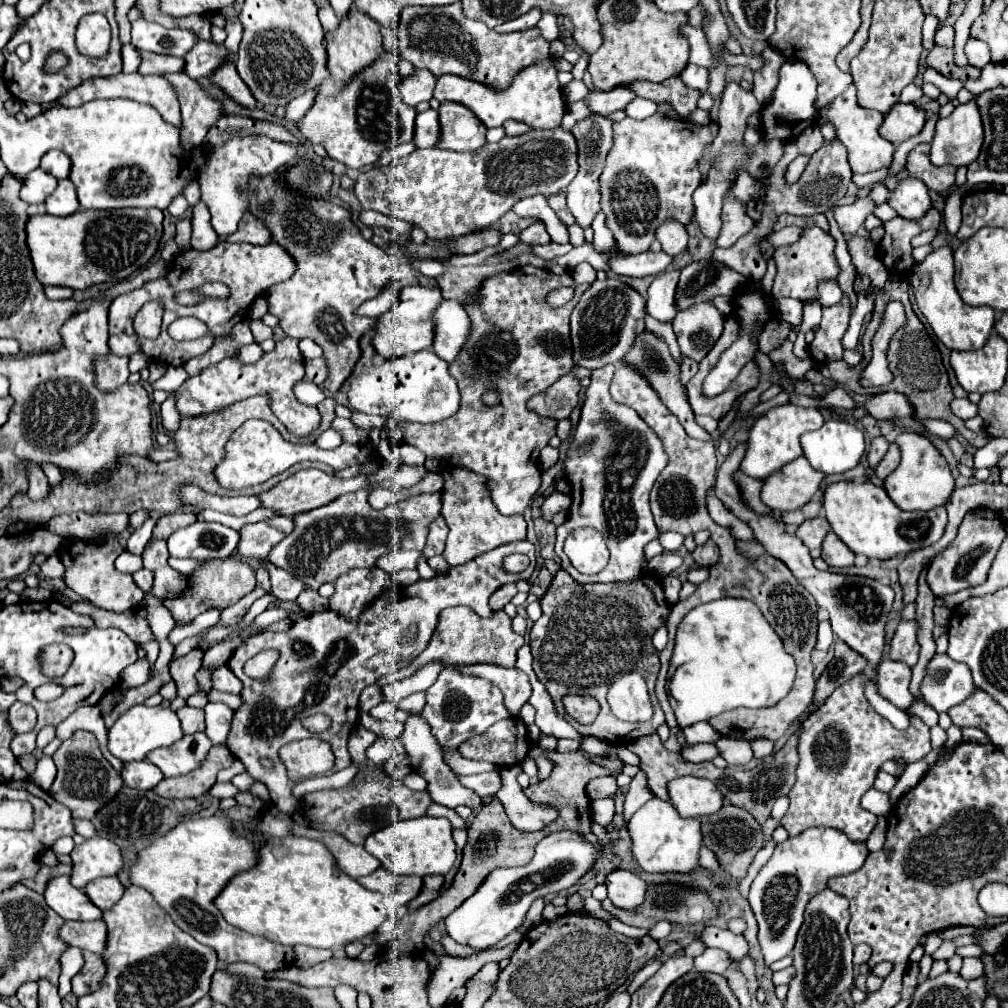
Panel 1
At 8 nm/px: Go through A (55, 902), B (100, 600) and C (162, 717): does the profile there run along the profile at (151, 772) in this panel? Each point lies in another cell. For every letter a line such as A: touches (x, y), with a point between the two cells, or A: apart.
A: apart
B: apart
C: touches (134, 760)

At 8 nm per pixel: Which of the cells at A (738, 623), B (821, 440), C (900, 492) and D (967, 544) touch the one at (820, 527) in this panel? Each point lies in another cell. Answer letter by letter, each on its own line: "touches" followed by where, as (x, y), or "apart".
A: apart
B: apart
C: apart
D: apart

